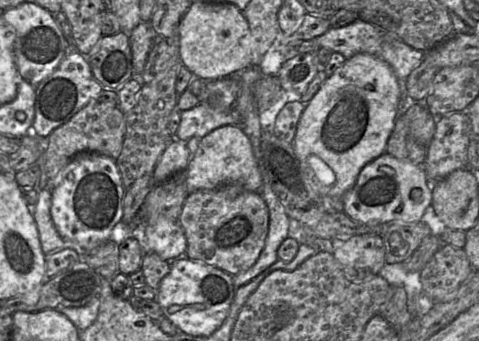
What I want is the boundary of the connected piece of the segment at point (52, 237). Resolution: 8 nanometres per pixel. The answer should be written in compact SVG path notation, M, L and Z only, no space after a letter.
M52 190L38 191L38 200L32 207L32 214L37 225L39 240L43 254L51 255L65 248L76 251L80 257L83 249L76 243L63 239L56 230L50 213Z

